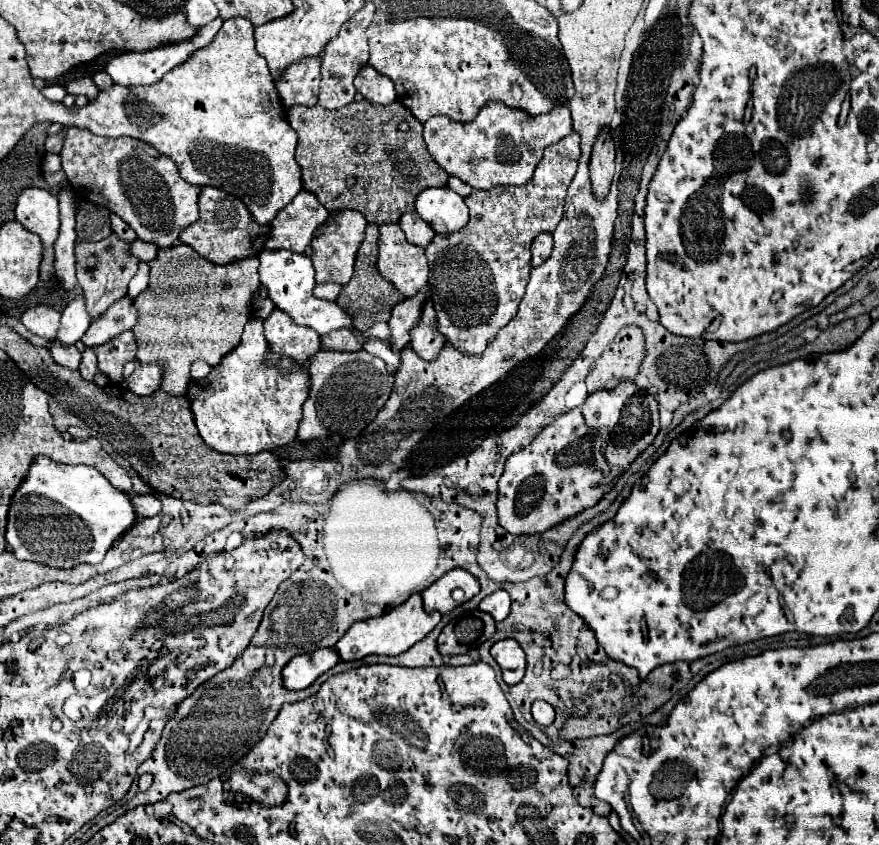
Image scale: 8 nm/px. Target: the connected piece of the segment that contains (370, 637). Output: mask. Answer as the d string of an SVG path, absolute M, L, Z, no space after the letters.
M412 594L404 604L396 606L394 610L386 612L384 616L362 620L350 626L350 630L340 638L336 644L336 650L342 660L360 660L368 654L402 654L408 648L412 648L416 642L420 642L428 632L434 630L434 626L440 622L440 612L426 612L424 602L420 594Z

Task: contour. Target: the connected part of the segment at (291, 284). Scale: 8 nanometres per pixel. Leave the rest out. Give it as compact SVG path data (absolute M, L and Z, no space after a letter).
M262 250L260 252L260 282L262 286L266 286L268 290L268 298L272 300L272 304L286 312L296 324L300 326L308 326L312 330L316 330L318 334L328 334L336 328L352 328L350 318L344 314L344 310L340 306L336 306L336 302L324 302L320 298L314 298L312 288L314 288L314 268L312 262L306 254L294 254L288 250Z

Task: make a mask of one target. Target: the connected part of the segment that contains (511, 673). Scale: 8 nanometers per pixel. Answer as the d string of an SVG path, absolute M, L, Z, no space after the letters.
M512 638L508 640L498 640L490 648L490 654L502 668L502 678L508 686L518 684L524 678L526 672L526 654L520 648L520 644Z

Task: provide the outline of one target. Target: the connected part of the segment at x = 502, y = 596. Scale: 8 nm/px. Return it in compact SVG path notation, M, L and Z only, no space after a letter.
M496 590L496 592L488 594L488 596L480 602L478 608L484 610L484 612L488 612L488 614L492 614L494 620L500 622L500 620L504 620L504 618L508 616L508 612L510 612L510 596L508 596L506 590Z

